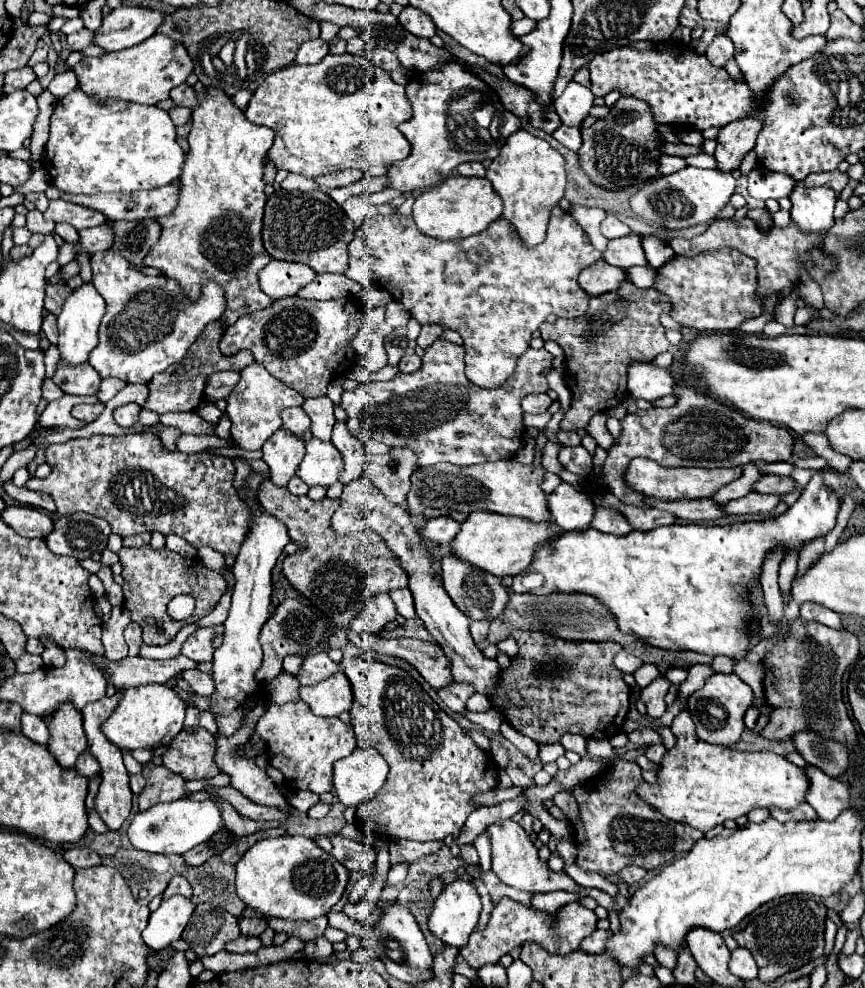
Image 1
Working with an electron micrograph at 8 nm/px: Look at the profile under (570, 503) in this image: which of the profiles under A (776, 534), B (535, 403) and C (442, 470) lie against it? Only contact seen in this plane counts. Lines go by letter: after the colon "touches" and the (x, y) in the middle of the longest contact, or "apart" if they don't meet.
A: touches (575, 531)
B: apart
C: touches (549, 508)

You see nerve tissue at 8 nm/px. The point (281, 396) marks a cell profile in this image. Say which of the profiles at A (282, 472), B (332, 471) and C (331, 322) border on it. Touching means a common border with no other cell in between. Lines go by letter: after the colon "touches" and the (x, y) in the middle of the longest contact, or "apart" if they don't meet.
A: touches (269, 437)
B: apart
C: touches (280, 379)

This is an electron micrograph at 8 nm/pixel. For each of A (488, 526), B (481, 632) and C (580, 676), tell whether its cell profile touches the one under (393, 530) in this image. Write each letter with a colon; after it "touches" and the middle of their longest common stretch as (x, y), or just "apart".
A: apart
B: touches (470, 633)
C: touches (499, 687)

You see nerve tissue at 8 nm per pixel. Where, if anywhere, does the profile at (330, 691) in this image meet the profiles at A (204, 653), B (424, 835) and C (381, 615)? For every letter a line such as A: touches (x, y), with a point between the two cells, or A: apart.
A: apart
B: touches (351, 688)
C: apart

